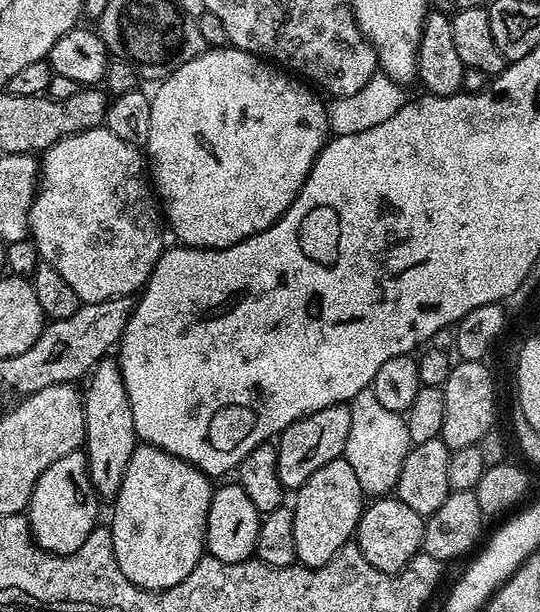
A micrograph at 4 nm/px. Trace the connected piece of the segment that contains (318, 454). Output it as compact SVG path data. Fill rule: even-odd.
M344 404L322 408L287 426L275 443L276 471L285 491L299 490L322 464L330 464L330 460L341 457L346 448L346 436L350 436L350 412Z

